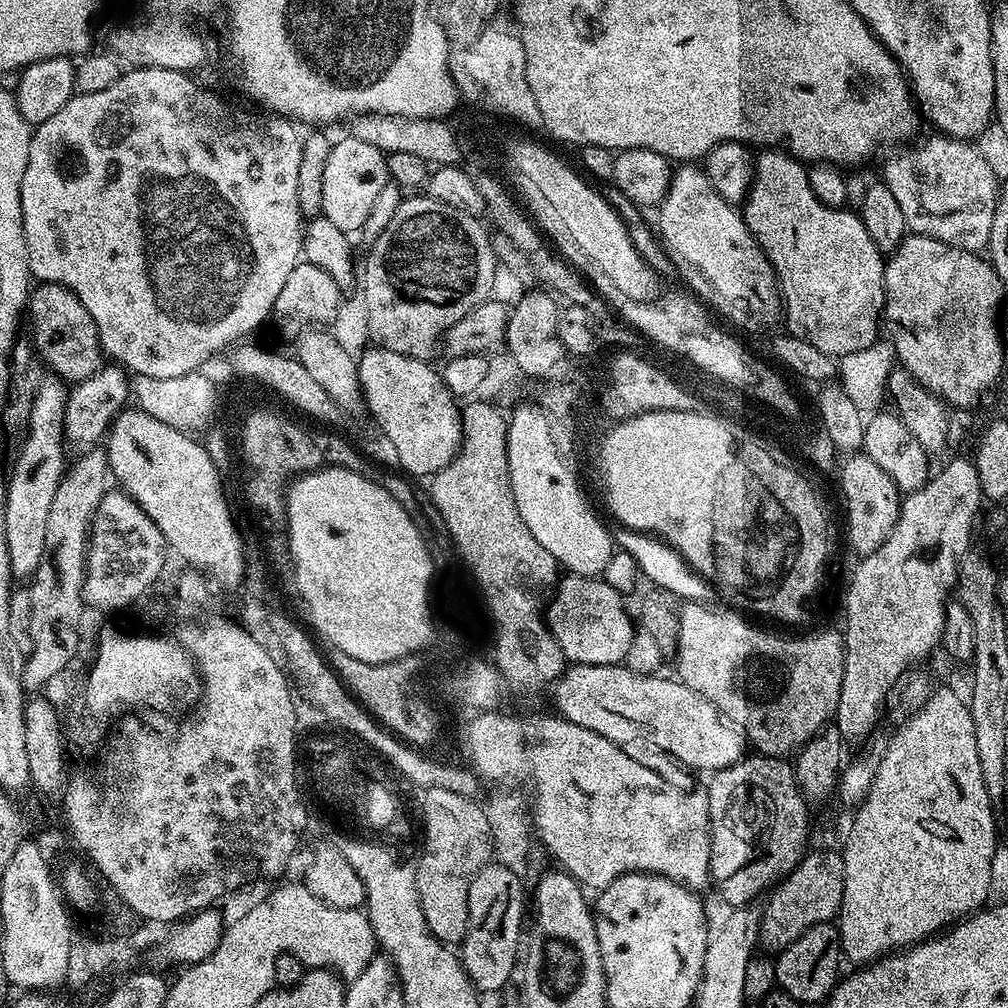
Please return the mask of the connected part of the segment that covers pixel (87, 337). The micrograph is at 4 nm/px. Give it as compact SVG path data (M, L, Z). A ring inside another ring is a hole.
M37 283L31 289L26 305L27 315L32 315L32 332L36 335L34 348L53 368L55 375L65 382L89 380L105 363L106 356L100 347L100 335L94 318L90 318L86 306L71 290L61 284Z

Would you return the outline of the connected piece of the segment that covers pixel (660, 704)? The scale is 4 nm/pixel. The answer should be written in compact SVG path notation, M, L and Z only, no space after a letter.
M572 664L565 667L564 673L551 689L552 700L556 703L555 711L565 720L574 722L586 730L594 730L594 734L602 734L602 738L621 746L632 746L628 744L634 743L635 740L649 740L654 747L669 752L686 767L697 768L700 772L708 772L707 774L718 773L744 759L744 731L737 728L731 720L725 720L714 705L706 702L702 694L690 690L690 686L681 684L679 679L667 680L660 675L634 674L620 664Z

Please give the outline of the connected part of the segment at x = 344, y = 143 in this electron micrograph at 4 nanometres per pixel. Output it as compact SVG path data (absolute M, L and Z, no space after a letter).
M351 134L345 140L337 139L330 150L330 158L326 158L326 174L322 174L322 214L338 230L345 234L359 233L364 227L366 218L370 218L370 210L374 206L374 198L378 198L378 190L390 182L385 153L379 152L370 142L362 142Z

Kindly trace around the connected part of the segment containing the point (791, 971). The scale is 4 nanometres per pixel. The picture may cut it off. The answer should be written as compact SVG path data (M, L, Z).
M832 922L810 926L810 930L806 930L806 934L802 934L797 940L790 942L790 946L786 946L775 957L776 983L800 1006L823 1005L838 983L838 977L841 975L840 960L842 961L842 949L839 927Z

